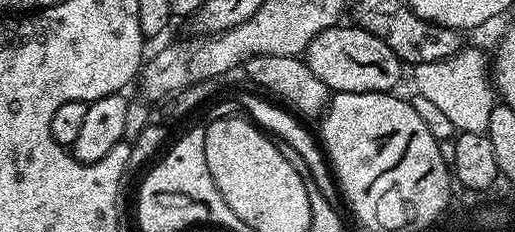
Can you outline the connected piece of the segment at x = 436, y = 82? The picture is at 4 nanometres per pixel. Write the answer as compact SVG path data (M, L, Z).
M466 46L454 57L430 61L413 67L415 93L420 94L447 115L455 131L485 134L490 124L490 112L496 105L494 90L489 80L490 64L487 53L480 48Z

